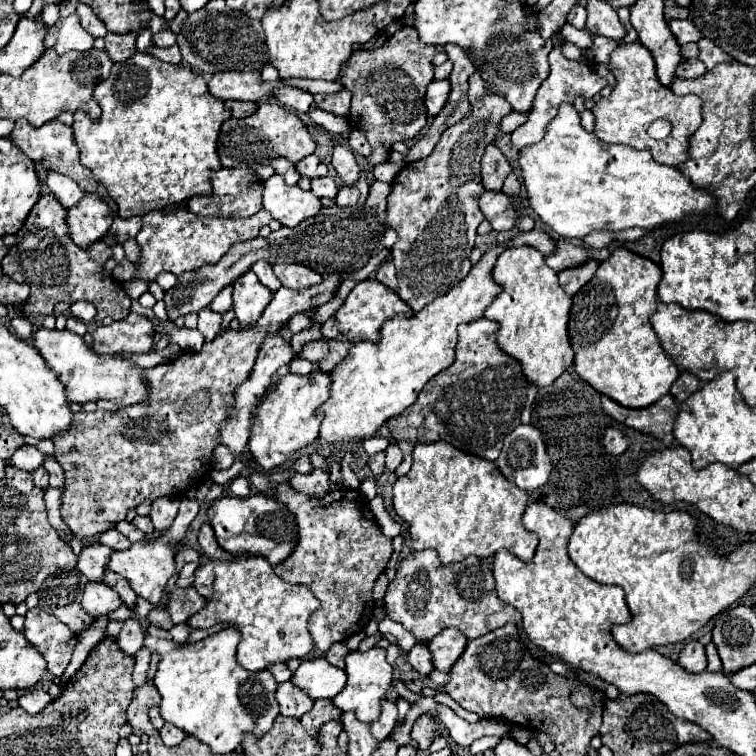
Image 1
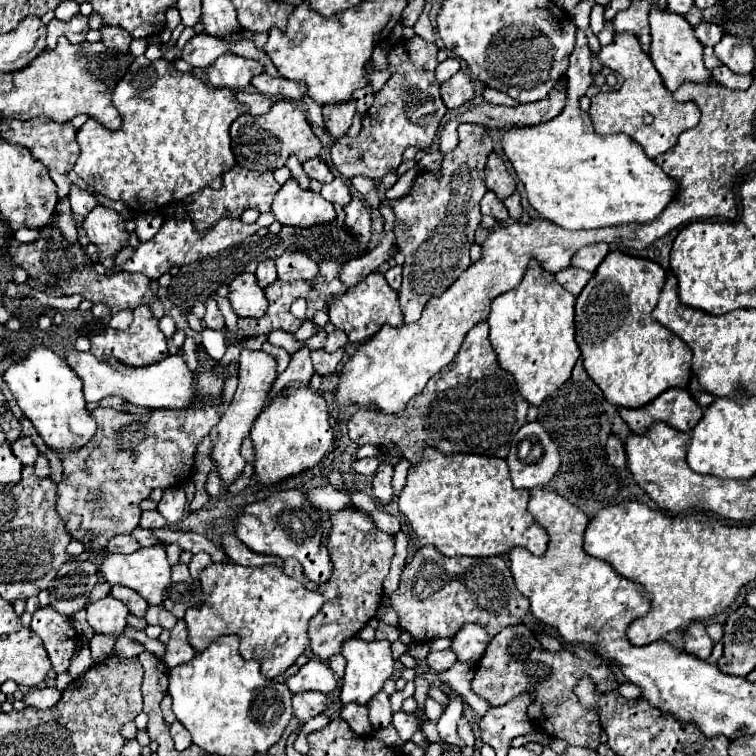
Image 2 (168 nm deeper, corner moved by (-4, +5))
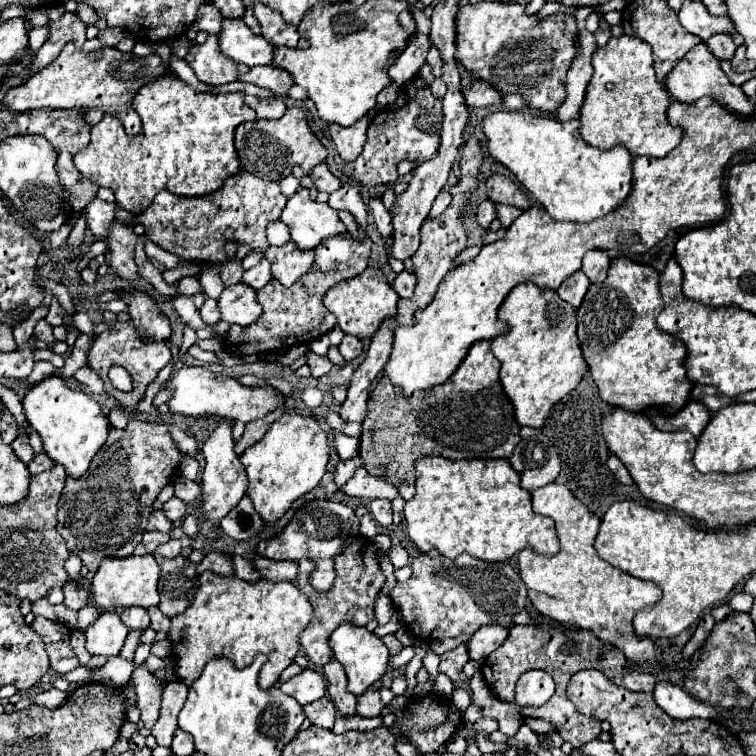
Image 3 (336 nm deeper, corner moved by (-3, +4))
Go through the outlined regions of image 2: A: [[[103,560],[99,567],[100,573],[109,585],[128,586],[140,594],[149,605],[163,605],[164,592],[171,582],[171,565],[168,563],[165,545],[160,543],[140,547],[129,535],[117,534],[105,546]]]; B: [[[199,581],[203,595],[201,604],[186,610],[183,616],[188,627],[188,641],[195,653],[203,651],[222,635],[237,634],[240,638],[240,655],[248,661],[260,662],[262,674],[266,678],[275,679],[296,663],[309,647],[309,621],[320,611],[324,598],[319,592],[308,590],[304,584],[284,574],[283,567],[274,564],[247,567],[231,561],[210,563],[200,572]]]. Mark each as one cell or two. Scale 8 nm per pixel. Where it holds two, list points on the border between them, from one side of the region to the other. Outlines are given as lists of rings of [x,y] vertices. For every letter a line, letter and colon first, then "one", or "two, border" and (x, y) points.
A: two, border (140, 547), (129, 553), (104, 553)
B: one

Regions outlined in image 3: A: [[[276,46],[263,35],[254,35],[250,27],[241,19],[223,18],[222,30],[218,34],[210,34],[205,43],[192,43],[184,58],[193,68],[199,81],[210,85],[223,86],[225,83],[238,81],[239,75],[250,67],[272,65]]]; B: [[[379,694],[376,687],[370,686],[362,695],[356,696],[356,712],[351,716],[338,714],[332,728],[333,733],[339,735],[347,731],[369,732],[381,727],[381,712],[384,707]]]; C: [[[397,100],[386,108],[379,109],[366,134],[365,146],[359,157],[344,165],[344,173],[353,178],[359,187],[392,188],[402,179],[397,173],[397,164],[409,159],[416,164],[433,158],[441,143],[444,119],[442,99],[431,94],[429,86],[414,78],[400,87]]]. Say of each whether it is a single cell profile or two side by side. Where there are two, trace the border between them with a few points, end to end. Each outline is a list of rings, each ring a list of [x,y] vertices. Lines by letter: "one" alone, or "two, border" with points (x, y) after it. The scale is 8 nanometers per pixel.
A: two, border (218, 34), (219, 48), (227, 56), (236, 62), (243, 62), (249, 68)
B: two, border (355, 712), (368, 717), (380, 716)
C: one

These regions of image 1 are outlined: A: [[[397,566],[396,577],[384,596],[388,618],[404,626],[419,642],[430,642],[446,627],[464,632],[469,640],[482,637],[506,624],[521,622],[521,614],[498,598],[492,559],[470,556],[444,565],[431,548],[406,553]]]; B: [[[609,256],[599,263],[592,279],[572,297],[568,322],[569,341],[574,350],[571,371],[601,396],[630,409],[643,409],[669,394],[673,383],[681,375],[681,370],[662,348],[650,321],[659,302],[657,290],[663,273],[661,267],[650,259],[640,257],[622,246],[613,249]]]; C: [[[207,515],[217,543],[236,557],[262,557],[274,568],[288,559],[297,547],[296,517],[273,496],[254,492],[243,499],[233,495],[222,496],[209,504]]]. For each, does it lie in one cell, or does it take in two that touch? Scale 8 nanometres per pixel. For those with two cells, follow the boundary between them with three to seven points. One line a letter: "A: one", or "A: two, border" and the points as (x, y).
A: one
B: one
C: one

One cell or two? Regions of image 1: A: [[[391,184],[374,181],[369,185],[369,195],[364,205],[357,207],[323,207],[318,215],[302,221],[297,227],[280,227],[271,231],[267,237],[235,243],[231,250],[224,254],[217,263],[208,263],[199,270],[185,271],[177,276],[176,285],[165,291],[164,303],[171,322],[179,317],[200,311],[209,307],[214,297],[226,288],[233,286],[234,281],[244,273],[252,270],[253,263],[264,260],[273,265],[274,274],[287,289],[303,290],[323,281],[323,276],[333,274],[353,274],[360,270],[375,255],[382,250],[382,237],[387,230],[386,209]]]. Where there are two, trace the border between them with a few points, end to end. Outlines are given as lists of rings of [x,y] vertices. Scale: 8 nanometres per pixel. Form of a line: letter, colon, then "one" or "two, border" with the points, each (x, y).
A: two, border (273, 266), (276, 263), (300, 263), (310, 266), (322, 276)

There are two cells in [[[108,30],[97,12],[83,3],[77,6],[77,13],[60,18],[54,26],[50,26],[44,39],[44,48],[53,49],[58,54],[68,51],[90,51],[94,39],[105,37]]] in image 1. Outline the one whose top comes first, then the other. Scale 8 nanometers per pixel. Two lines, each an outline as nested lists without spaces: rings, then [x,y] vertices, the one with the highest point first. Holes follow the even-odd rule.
[[[79,3],[77,6],[77,14],[82,28],[85,28],[90,35],[93,35],[95,38],[103,38],[106,33],[108,33],[106,26],[104,26],[104,23],[98,18],[97,12],[89,5]]]
[[[78,14],[60,18],[54,26],[50,26],[44,39],[44,48],[53,49],[58,54],[68,51],[90,51],[93,49],[95,37],[82,28]]]

